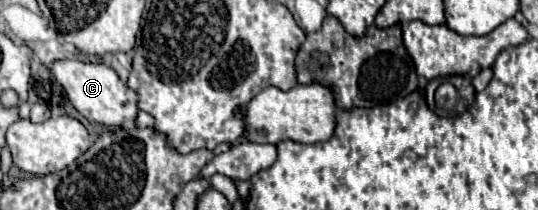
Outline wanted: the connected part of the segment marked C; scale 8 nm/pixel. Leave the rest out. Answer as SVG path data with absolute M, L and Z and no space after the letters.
M58 60L50 66L54 78L62 84L72 106L94 124L102 126L122 126L126 120L136 120L138 114L138 94L130 90L118 74L106 64L84 64L78 60Z

